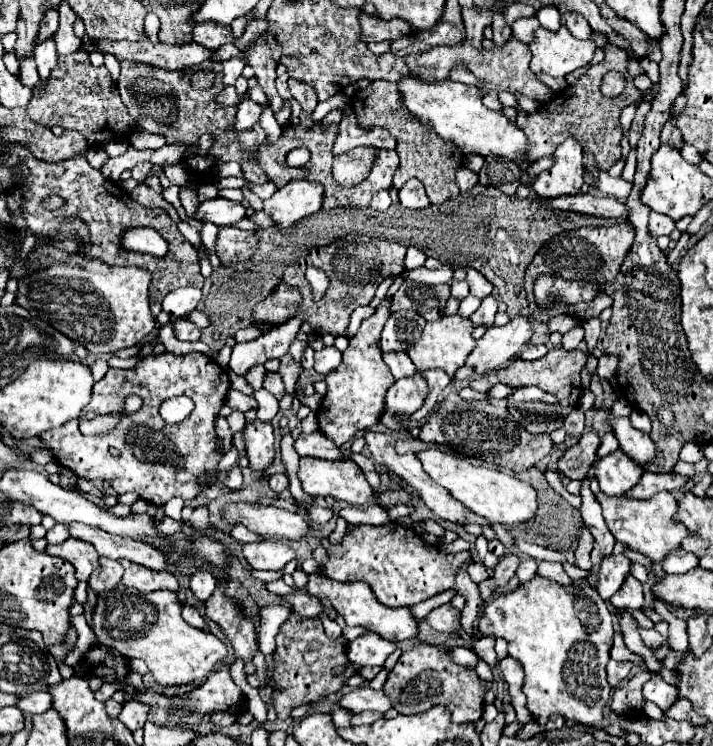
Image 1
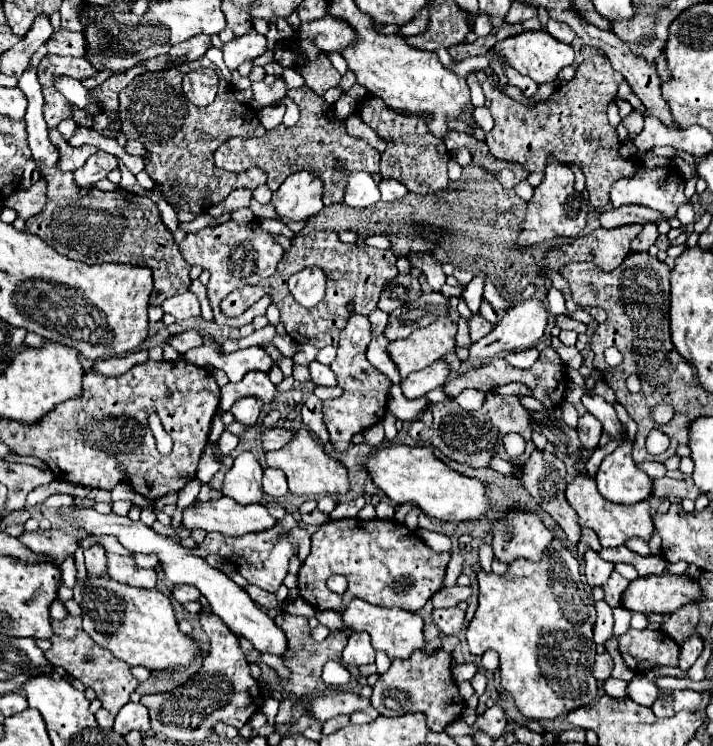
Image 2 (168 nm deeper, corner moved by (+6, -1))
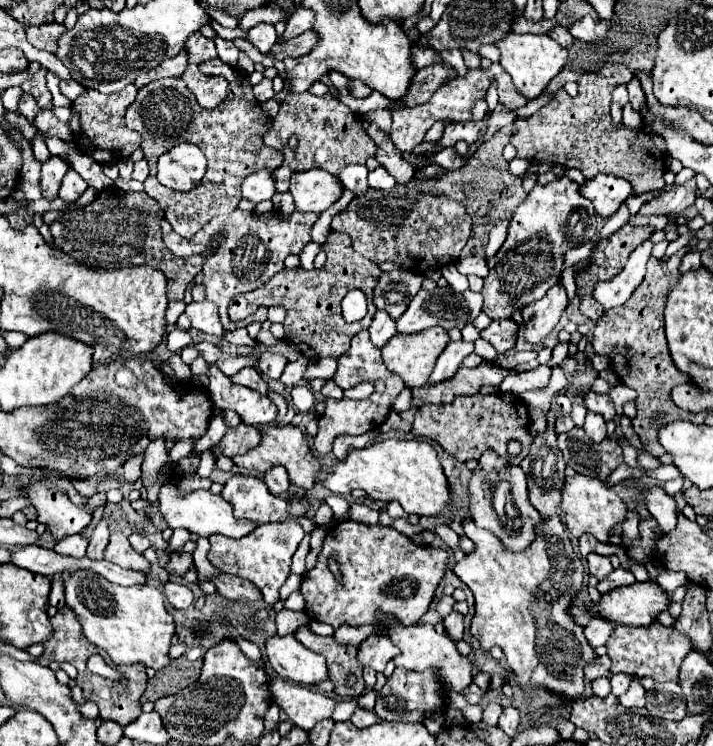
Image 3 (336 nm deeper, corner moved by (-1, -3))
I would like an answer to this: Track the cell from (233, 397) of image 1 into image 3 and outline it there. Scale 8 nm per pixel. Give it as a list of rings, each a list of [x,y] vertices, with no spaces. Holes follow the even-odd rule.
[[[210,365],[208,393],[213,404],[222,409],[234,409],[246,425],[266,425],[276,419],[276,405],[248,387],[232,385],[229,377]]]

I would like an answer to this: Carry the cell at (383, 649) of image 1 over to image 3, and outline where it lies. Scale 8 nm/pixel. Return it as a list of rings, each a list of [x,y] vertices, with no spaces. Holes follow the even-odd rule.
[[[370,635],[358,647],[358,663],[372,667],[374,671],[384,671],[386,663],[394,659],[398,653],[400,649],[388,637]]]

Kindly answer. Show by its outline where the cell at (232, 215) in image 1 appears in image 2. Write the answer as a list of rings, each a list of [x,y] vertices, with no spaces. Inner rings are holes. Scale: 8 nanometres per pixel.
[[[245,187],[243,189],[235,189],[235,191],[229,193],[229,197],[223,203],[219,203],[217,207],[211,207],[209,215],[219,217],[225,211],[237,211],[241,207],[249,207],[251,199],[253,199],[253,191],[251,189],[245,189]]]

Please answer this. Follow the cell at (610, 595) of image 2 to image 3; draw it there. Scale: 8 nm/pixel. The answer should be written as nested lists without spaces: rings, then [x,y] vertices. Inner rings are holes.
[[[618,567],[604,581],[600,581],[596,589],[604,595],[604,593],[610,593],[612,589],[618,589],[618,587],[624,587],[624,585],[632,585],[632,583],[636,583],[634,575],[630,571],[626,571],[626,569],[622,569],[622,567]]]

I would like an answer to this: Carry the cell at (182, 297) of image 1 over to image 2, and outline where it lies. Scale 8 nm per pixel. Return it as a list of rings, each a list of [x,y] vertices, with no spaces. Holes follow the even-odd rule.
[[[185,291],[181,295],[169,297],[161,307],[165,309],[165,313],[173,315],[177,321],[183,321],[183,319],[189,319],[189,317],[199,317],[201,315],[199,299],[191,291]]]

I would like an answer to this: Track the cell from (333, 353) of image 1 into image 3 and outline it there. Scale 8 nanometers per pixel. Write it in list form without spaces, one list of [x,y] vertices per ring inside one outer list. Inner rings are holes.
[[[326,379],[324,381],[324,387],[322,387],[322,395],[324,397],[332,397],[332,399],[342,399],[342,389],[336,385],[334,379]]]

